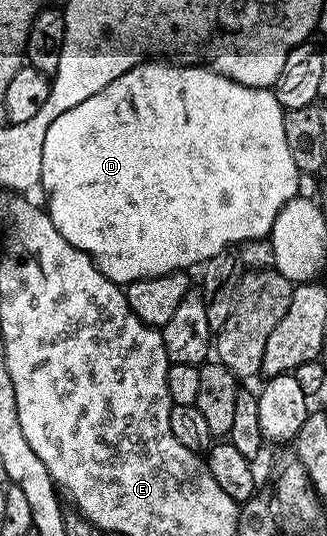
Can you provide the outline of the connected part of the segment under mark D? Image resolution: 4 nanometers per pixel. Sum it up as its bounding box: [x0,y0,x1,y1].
[39,59,302,287]

